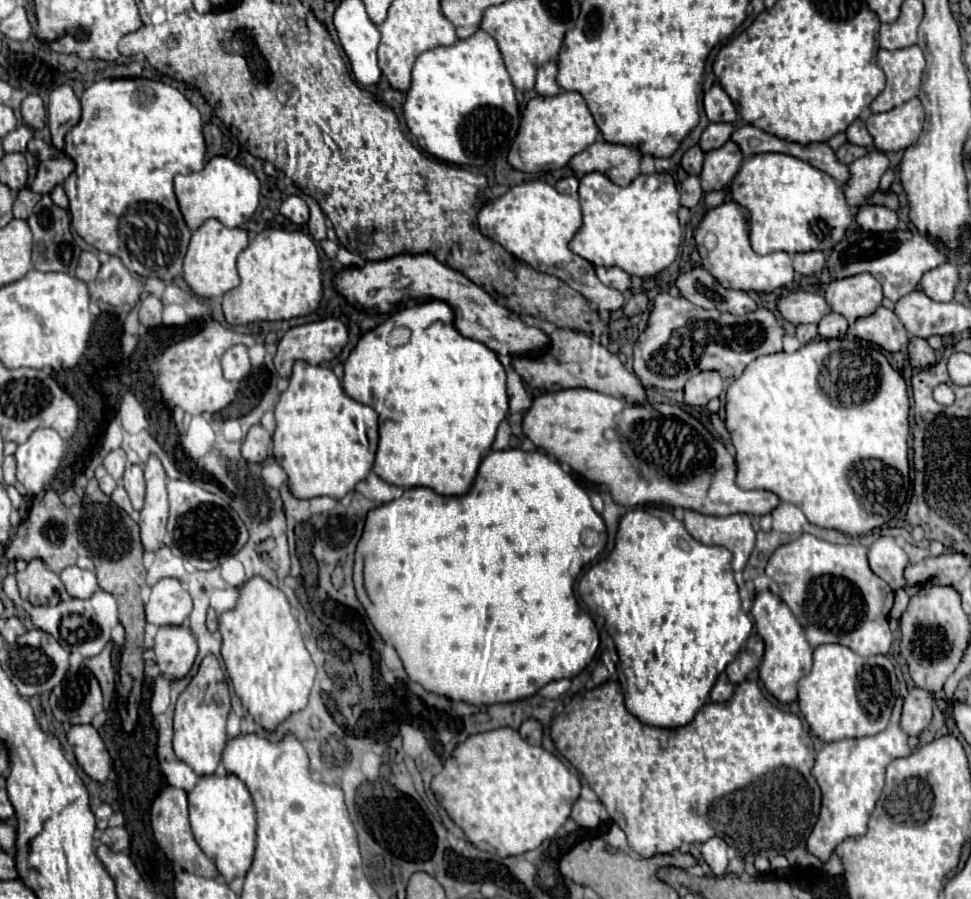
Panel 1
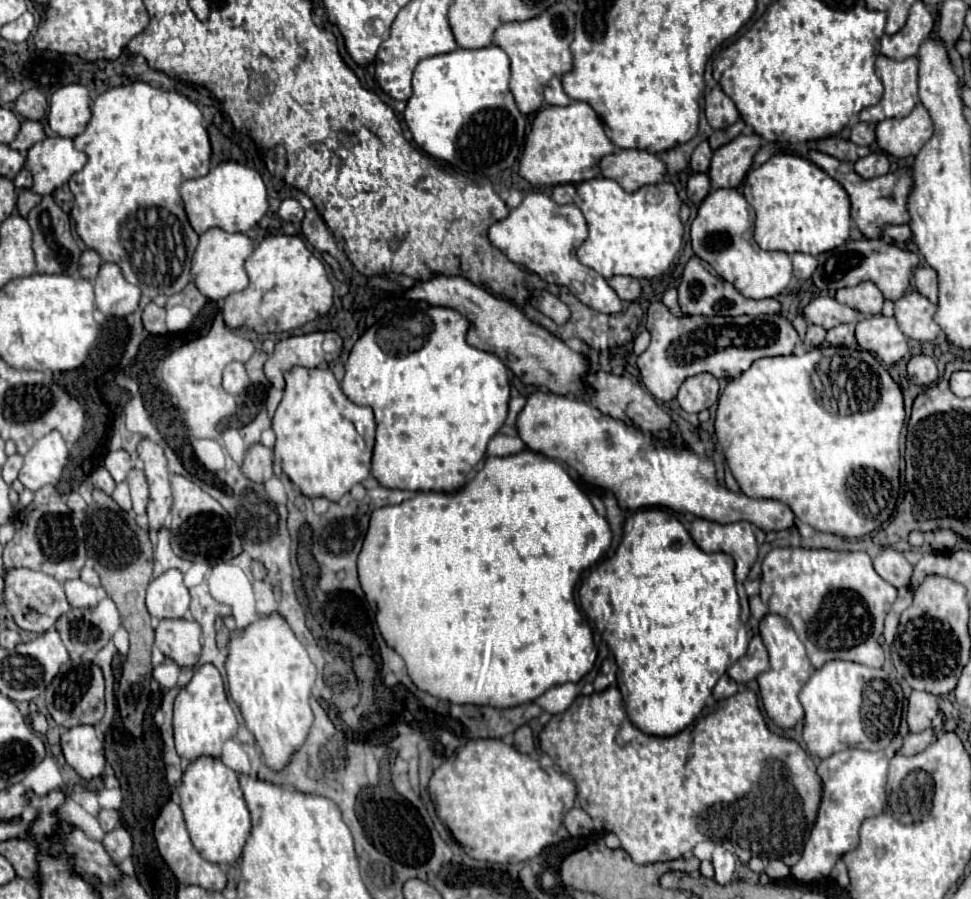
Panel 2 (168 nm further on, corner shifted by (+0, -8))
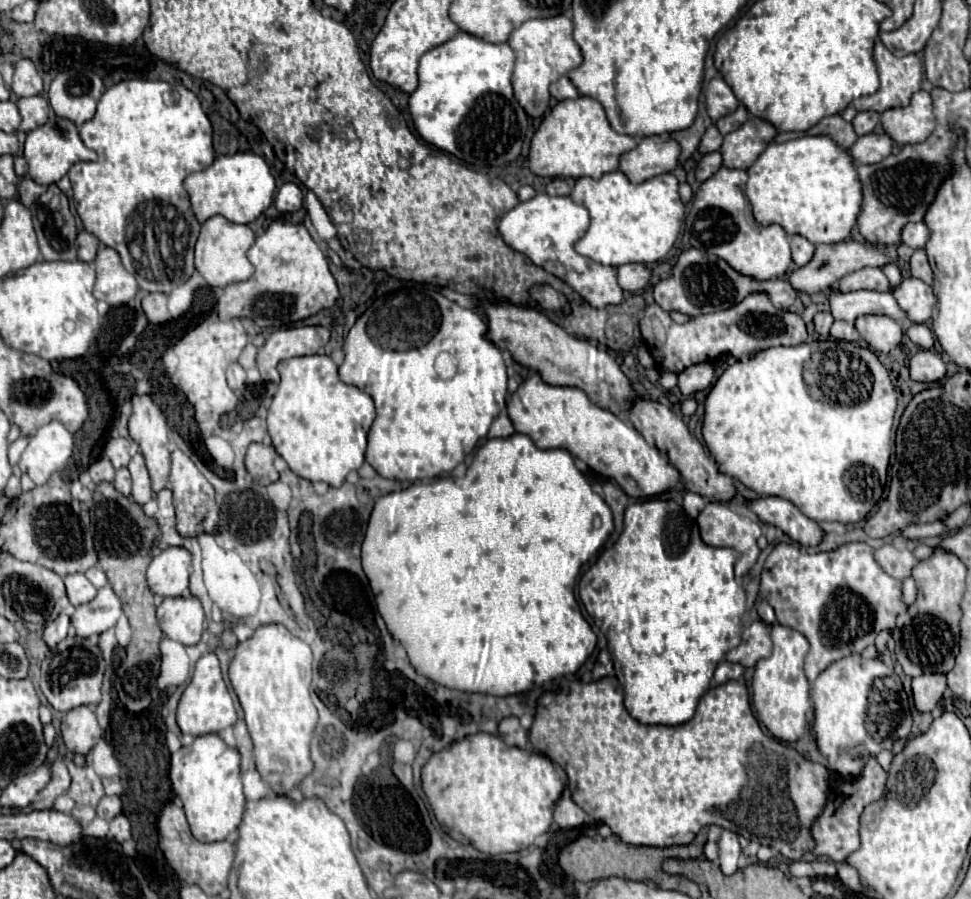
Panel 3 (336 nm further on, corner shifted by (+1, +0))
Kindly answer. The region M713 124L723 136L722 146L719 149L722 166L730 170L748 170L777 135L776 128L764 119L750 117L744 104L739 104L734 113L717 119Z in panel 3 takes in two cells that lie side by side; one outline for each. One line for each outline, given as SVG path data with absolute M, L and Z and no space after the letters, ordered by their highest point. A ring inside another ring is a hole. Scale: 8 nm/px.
M739 104L739 107L736 108L734 113L717 119L713 124L718 128L718 132L722 134L722 136L725 136L728 135L728 133L731 133L731 131L738 129L738 127L742 126L749 118L748 110L744 107L744 104Z
M750 117L738 129L723 136L719 149L722 166L730 170L748 170L776 135L773 125L759 117Z

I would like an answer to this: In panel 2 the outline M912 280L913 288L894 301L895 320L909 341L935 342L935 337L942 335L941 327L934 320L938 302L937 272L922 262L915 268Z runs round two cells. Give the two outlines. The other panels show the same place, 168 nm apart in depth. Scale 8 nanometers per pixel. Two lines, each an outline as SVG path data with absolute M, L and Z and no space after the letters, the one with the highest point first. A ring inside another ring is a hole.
M922 262L915 268L912 280L913 289L925 295L931 303L936 304L938 302L938 279L934 269Z
M909 289L897 301L894 301L894 317L899 329L915 343L935 342L937 335L941 337L941 327L935 323L936 304L931 303L925 295Z

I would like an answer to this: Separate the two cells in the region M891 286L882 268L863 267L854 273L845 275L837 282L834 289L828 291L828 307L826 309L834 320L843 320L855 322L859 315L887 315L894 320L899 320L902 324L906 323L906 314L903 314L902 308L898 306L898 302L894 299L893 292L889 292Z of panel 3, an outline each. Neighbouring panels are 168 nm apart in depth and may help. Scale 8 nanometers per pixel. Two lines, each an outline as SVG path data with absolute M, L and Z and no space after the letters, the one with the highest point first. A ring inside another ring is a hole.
M863 267L863 269L842 277L835 288L841 293L858 290L889 292L891 286L882 268Z
M836 288L828 291L828 307L826 309L834 320L855 322L859 315L887 315L894 320L906 323L906 314L894 299L893 292L858 290L841 293Z

